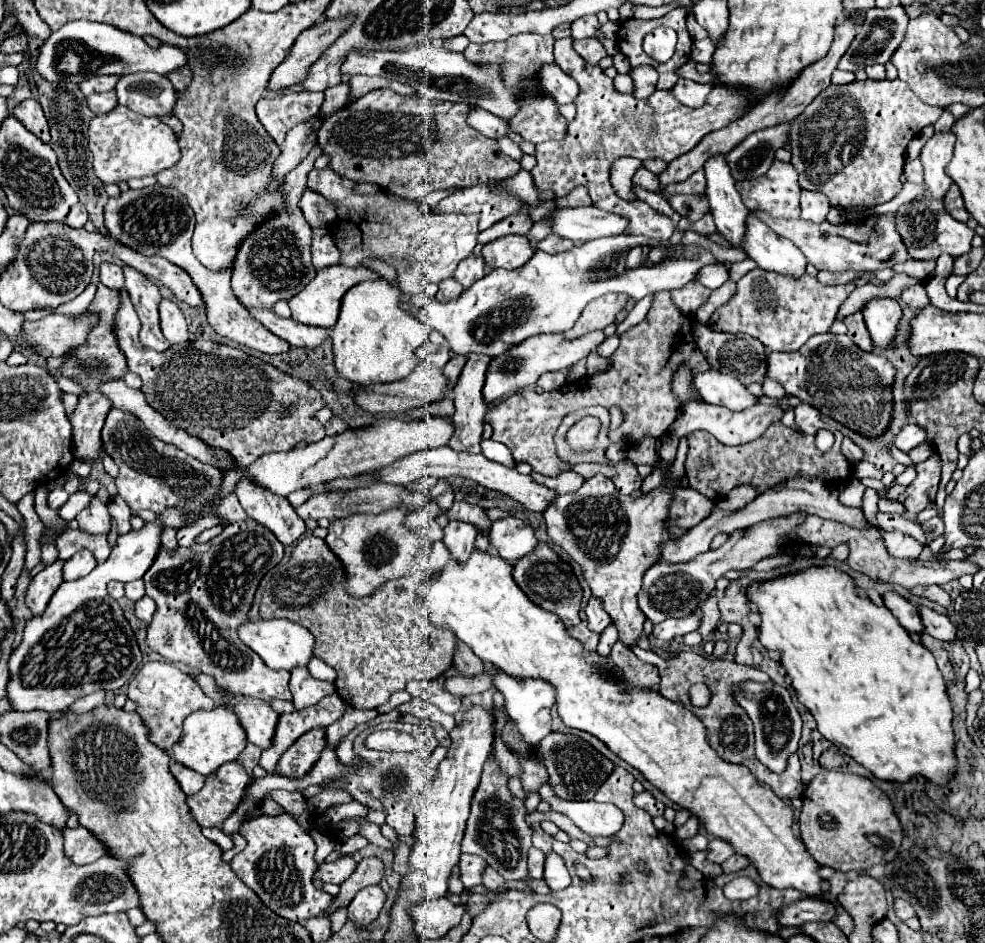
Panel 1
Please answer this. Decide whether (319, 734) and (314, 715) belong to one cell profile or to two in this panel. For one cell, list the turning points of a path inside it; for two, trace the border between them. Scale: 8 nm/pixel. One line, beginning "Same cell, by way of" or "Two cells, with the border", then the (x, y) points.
Two cells, with the border (278, 774), (276, 771), (277, 762), (289, 746), (292, 746), (303, 734), (313, 729), (325, 730)

